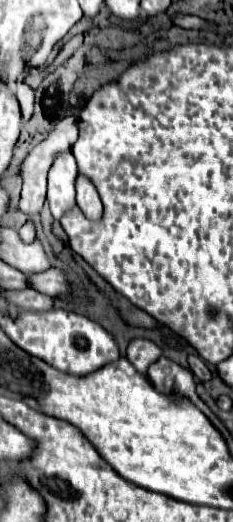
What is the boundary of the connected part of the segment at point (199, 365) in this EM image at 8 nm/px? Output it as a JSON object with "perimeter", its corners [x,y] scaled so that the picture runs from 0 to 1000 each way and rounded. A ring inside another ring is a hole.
{"perimeter":[[[837,678],[807,680],[811,707],[837,716],[854,730],[867,734],[910,726],[914,718],[906,711],[884,711],[880,693],[858,682]]]}

